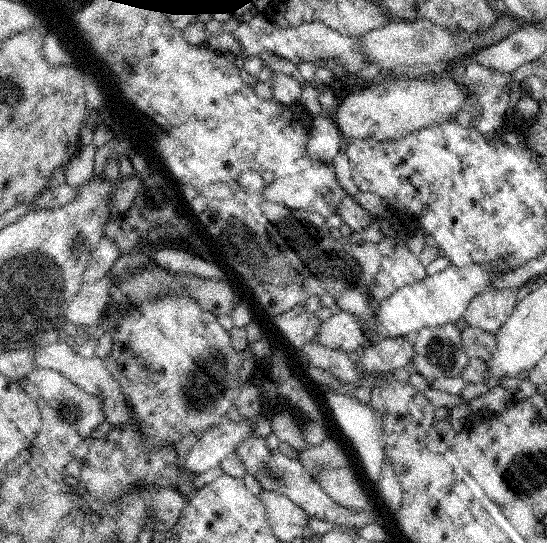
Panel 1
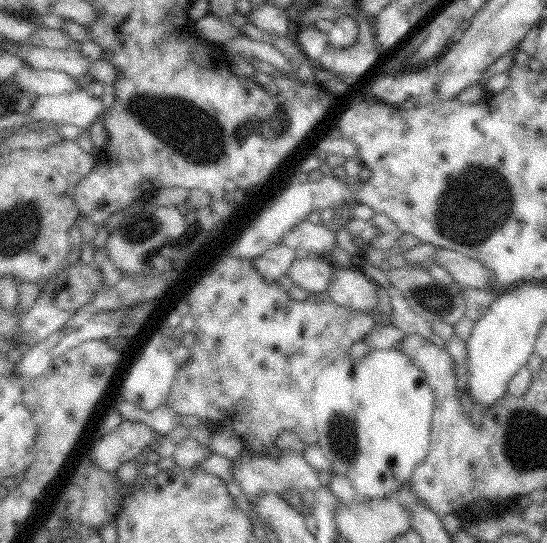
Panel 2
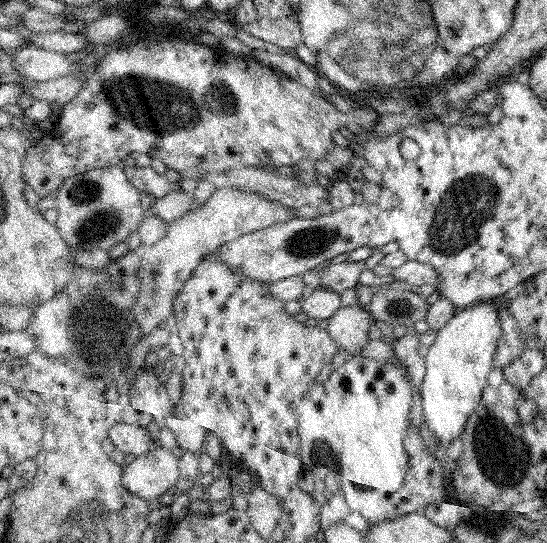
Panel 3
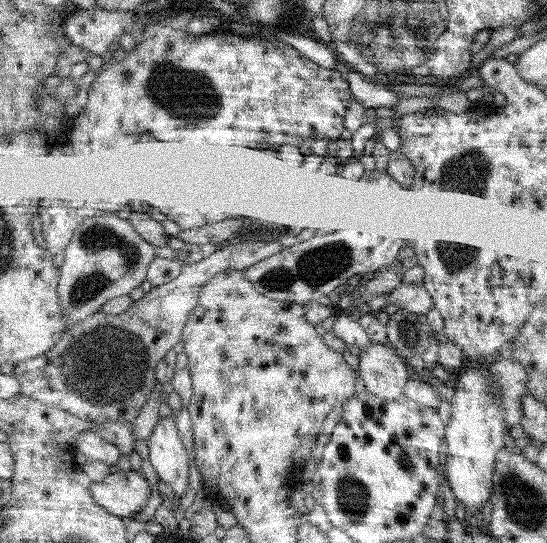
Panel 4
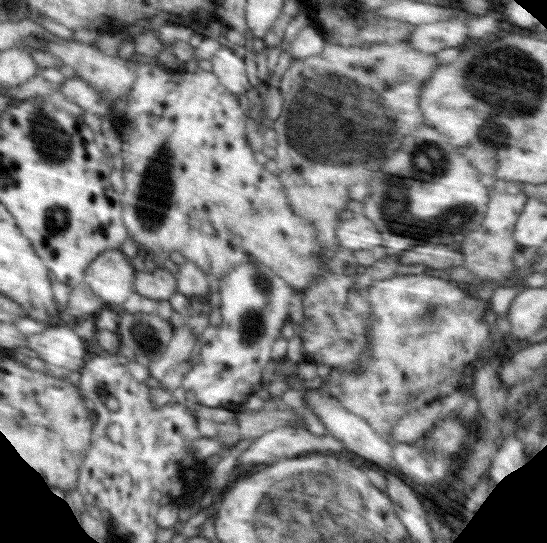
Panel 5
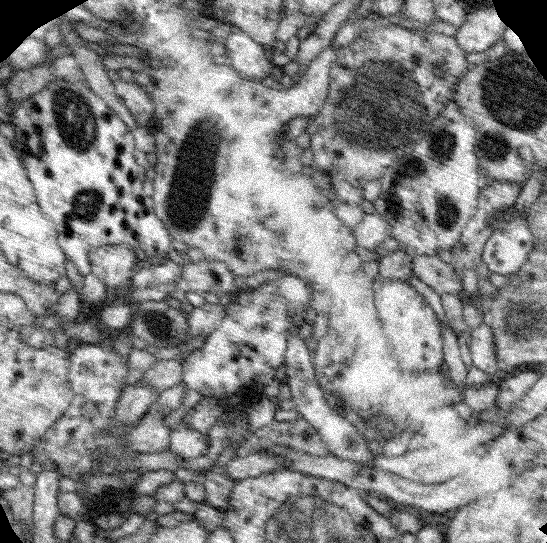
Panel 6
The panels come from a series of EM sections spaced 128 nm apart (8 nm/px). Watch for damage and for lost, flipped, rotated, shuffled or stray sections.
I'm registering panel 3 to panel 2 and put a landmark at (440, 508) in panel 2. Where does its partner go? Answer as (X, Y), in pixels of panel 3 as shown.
(455, 522)

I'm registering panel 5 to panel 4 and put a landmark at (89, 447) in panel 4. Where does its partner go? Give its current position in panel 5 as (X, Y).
(295, 38)

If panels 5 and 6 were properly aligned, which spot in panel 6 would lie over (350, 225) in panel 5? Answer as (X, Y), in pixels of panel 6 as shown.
(364, 222)

